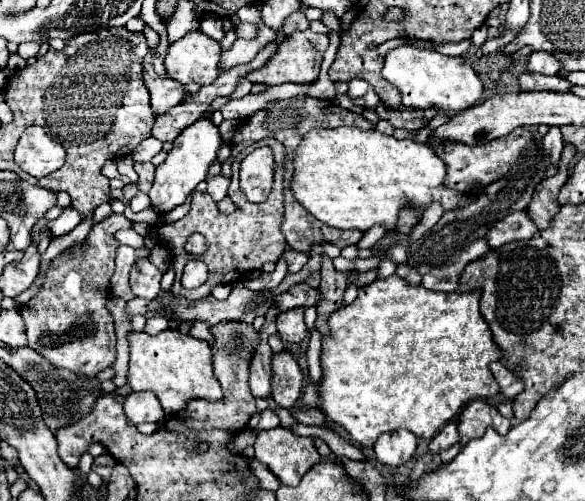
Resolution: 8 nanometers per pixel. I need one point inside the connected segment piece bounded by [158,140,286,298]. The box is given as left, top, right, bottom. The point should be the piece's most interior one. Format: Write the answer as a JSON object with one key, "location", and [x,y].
{"location":[239,242]}

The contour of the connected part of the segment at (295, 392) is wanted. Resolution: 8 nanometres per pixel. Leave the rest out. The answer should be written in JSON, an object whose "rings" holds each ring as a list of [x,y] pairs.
{"rings":[[[286,350],[272,354],[272,398],[278,406],[290,408],[302,392],[302,370]]]}

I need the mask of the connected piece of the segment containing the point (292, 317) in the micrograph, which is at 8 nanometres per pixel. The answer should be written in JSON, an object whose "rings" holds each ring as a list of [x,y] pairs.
{"rings":[[[292,308],[288,312],[278,314],[276,328],[284,342],[290,342],[290,344],[302,342],[308,334],[308,328],[304,326],[304,308]]]}

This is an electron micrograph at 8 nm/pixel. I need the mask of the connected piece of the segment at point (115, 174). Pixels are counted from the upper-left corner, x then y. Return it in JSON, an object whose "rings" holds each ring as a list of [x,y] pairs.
{"rings":[[[108,160],[104,164],[102,168],[102,174],[109,179],[120,179],[124,184],[128,184],[130,182],[126,176],[118,172],[117,165],[114,160]]]}

